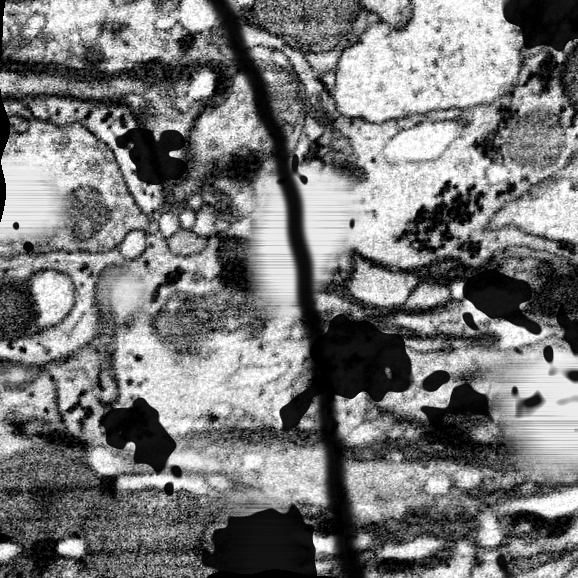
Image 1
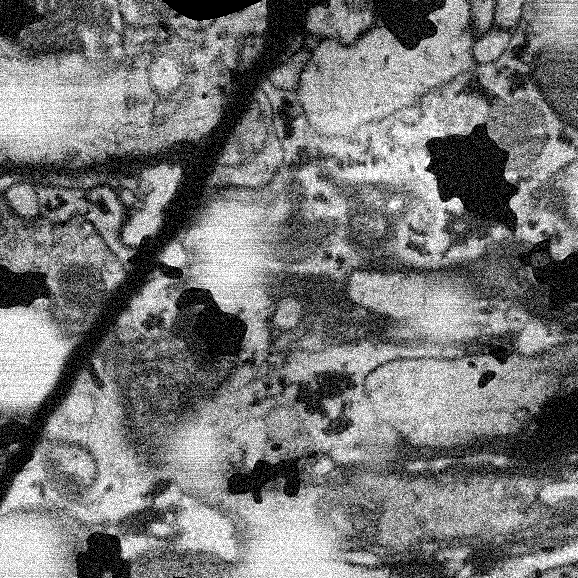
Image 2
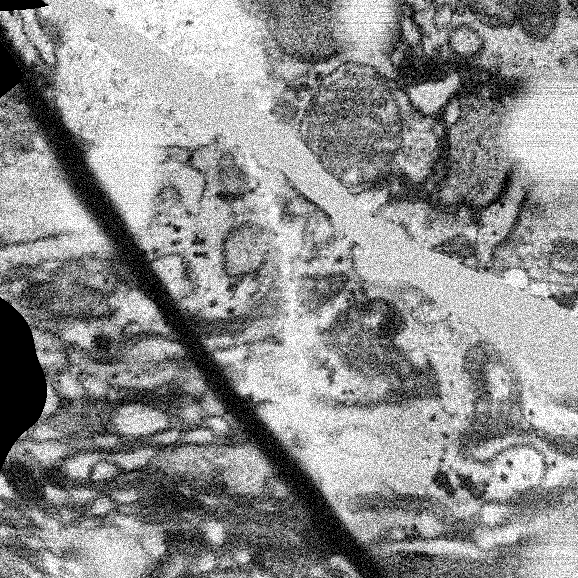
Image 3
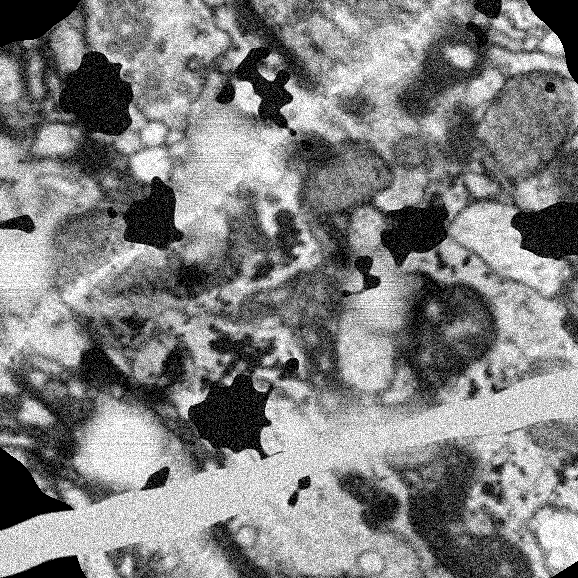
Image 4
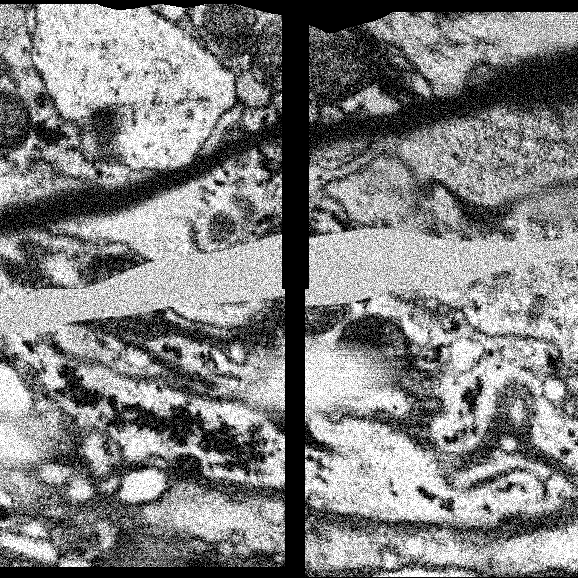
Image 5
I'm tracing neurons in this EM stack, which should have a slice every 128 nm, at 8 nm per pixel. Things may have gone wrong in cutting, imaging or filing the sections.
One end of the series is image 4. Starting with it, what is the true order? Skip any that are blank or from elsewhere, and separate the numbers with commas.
4, 2, 1, 3, 5

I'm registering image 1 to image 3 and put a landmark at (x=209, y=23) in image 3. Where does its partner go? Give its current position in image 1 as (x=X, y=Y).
(x=406, y=29)

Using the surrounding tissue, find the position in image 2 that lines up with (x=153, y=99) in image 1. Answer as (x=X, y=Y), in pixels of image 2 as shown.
(x=132, y=173)

